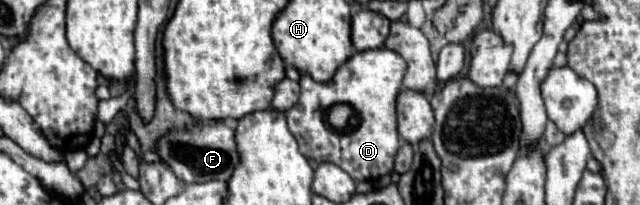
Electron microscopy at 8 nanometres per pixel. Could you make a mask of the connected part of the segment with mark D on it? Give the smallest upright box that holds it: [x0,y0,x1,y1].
[286,46,406,182]

